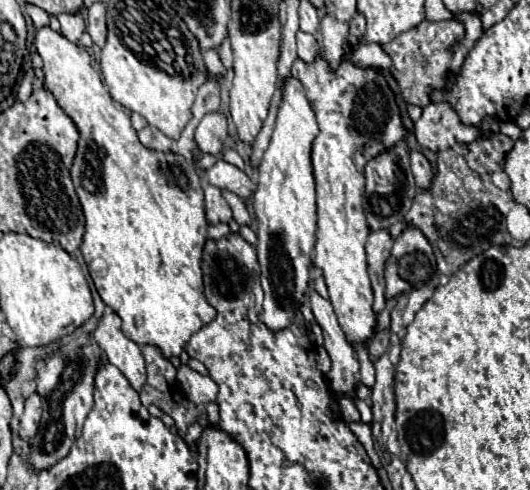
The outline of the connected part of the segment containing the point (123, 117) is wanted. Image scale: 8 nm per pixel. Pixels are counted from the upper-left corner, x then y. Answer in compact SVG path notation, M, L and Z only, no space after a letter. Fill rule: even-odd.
M46 25L46 27L42 27L42 29L36 31L36 51L38 51L38 55L44 61L44 75L46 75L44 87L56 97L58 105L68 113L68 117L76 123L76 127L80 131L78 153L76 153L76 159L74 159L74 165L72 165L72 181L74 181L74 187L76 187L76 193L80 197L82 211L84 211L84 217L86 217L86 233L84 233L84 241L82 241L80 251L82 251L82 257L84 257L84 261L88 265L90 277L92 277L92 281L94 281L94 285L96 285L102 301L112 311L116 311L120 315L120 319L122 319L122 331L124 331L124 335L130 341L138 343L140 347L142 345L156 345L166 359L180 357L180 353L184 351L188 339L216 317L216 309L206 301L204 283L202 283L202 249L204 249L204 243L208 241L208 221L206 221L206 215L204 215L204 193L202 193L202 185L200 185L200 175L196 173L194 165L190 161L186 161L180 153L160 153L160 151L152 151L152 149L144 147L138 141L138 133L130 125L130 117L110 97L108 87L102 83L100 75L92 69L92 65L90 65L92 59L90 59L88 51L82 45L68 41L64 35L56 33L54 29L50 29Z

